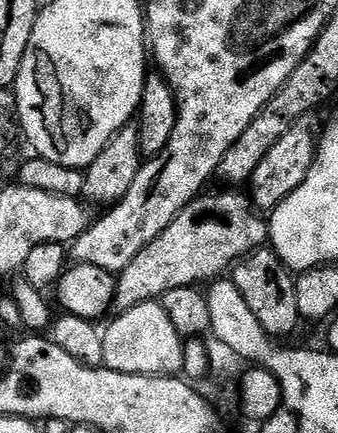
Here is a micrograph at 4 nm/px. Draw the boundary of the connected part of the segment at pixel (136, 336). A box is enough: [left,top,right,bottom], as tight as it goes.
[102,302,186,377]

